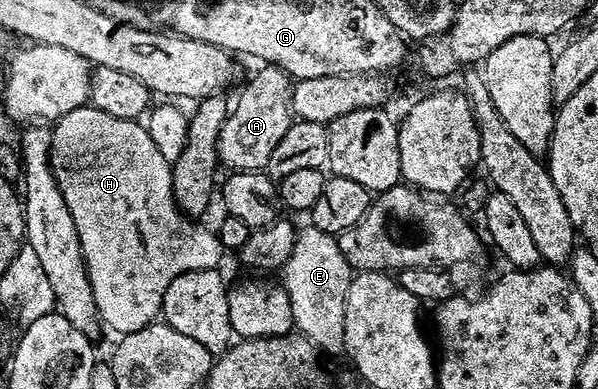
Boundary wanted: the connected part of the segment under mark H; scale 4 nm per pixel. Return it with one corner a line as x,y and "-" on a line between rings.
90,105
73,109
54,124
51,167
65,197
65,205
69,205
69,213
73,213
73,225
77,225
77,237
87,262
87,276
100,320
119,331
120,336
147,327
160,318
165,289
169,289
178,275
186,271
210,271
220,266
219,258
225,251
216,232
211,227
198,227
194,218
179,210
171,184
172,164
161,157
142,122
109,117
109,113

